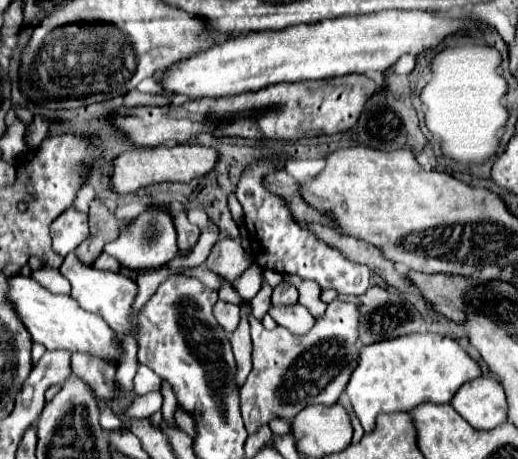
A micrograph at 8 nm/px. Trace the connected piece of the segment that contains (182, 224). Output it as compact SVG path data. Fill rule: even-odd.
M171 211L171 217L177 229L179 249L191 249L199 241L199 227L187 219L185 211Z

